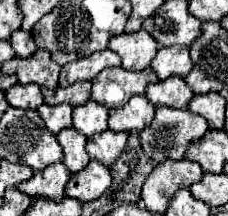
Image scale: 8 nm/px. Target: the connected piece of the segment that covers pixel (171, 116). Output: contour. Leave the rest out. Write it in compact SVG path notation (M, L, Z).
M160 106L156 108L156 118L154 122L144 128L140 132L140 144L144 148L144 152L154 160L154 162L164 162L166 158L172 158L172 160L180 160L184 158L184 152L188 148L188 144L194 140L194 138L202 138L202 134L206 134L208 130L208 122L206 118L202 118L200 114L194 114L186 108L168 108L168 106Z

